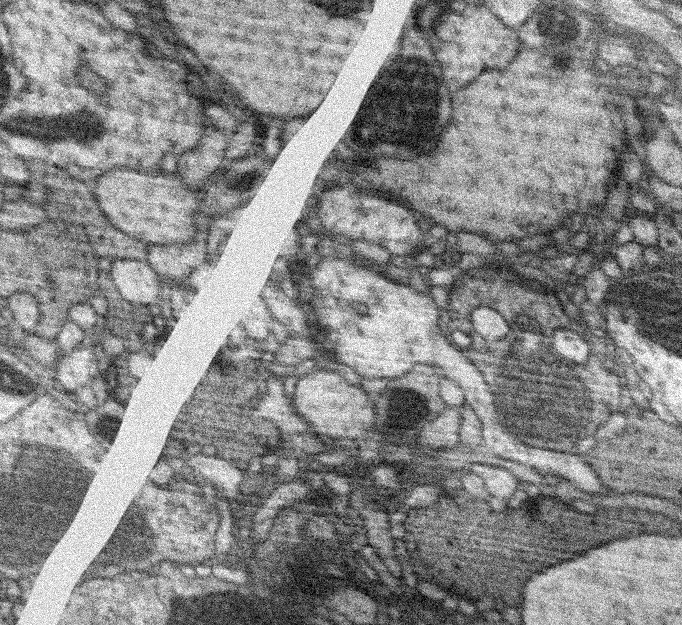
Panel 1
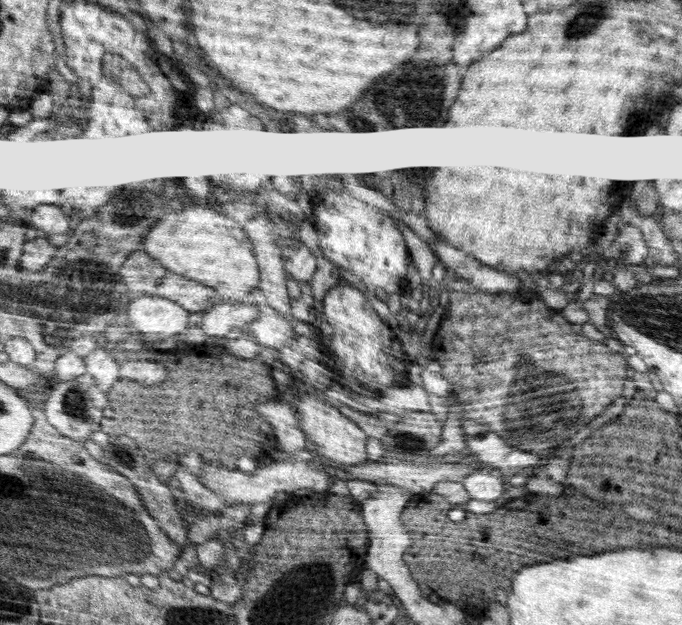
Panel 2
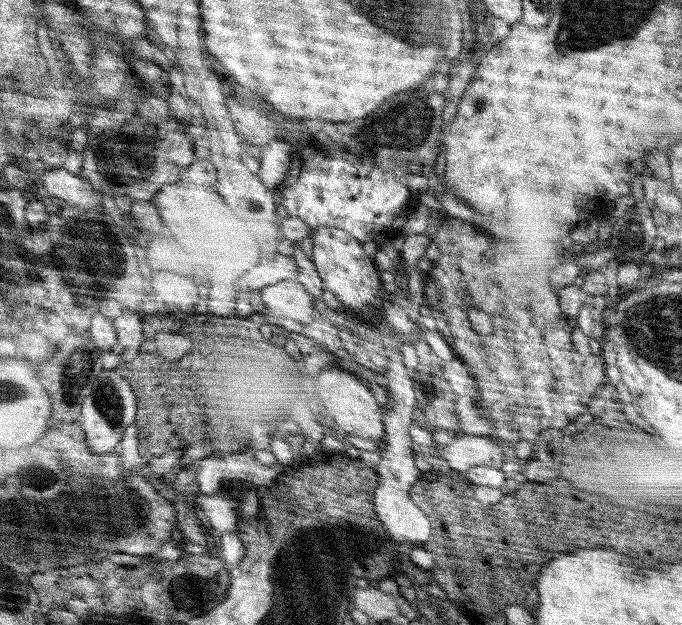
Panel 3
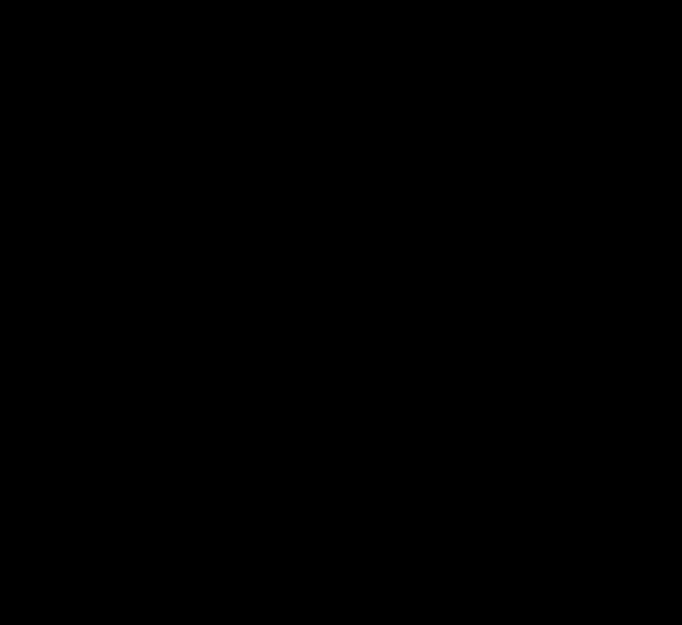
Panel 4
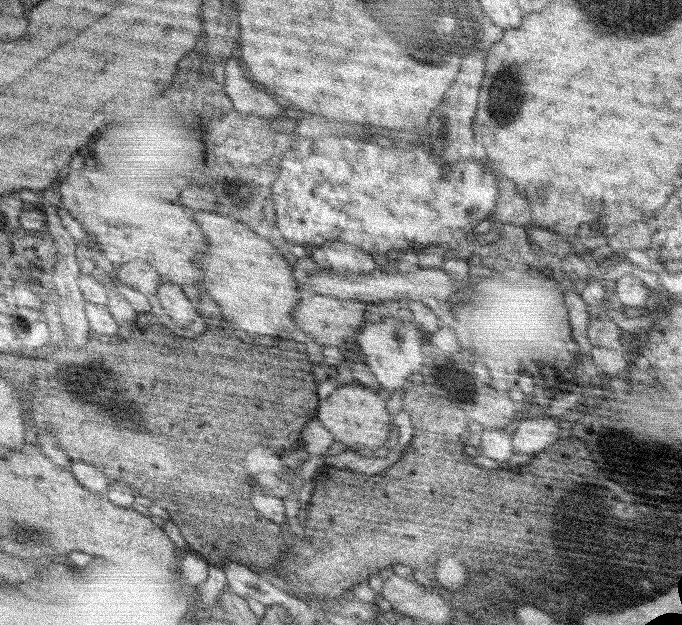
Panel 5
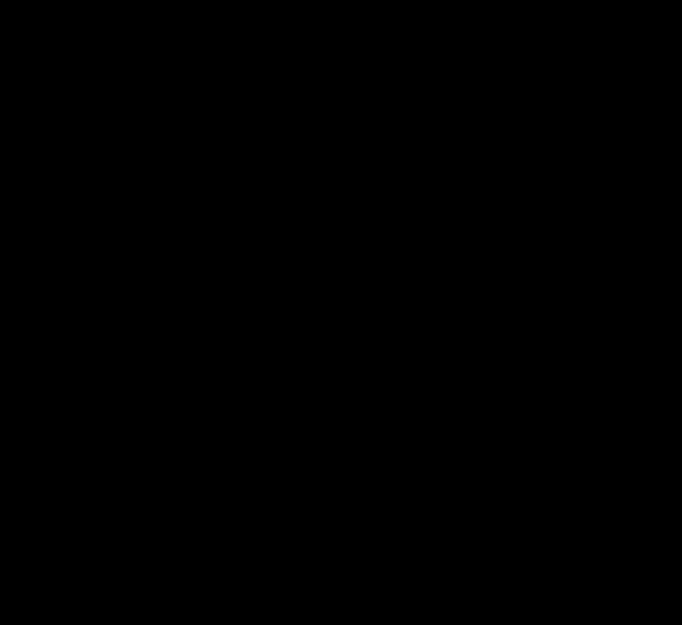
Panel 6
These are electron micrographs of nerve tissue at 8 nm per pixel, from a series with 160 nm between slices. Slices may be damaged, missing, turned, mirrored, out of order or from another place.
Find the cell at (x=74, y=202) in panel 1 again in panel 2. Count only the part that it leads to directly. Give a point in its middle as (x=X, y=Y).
(x=146, y=276)

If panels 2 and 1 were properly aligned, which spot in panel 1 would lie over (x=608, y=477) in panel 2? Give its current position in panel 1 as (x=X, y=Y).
(x=610, y=478)

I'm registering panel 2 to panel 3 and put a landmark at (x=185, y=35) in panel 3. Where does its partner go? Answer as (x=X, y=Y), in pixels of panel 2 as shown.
(x=187, y=32)

